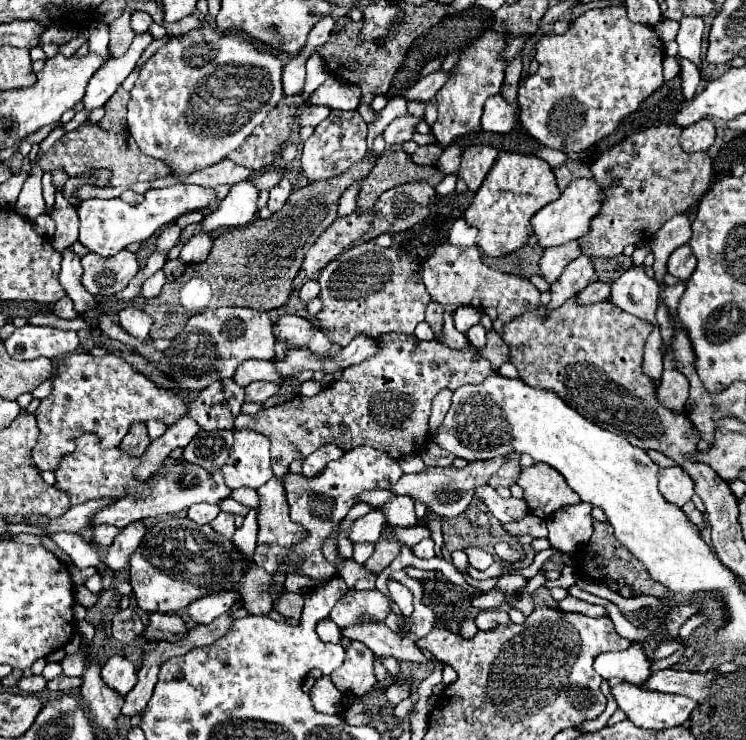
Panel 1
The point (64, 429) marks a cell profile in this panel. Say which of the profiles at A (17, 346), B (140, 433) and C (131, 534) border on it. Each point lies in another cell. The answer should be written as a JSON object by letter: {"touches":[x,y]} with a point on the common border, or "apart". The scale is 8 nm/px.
{"A":{"touches":[63,355]},"B":{"touches":[129,430]},"C":"apart"}

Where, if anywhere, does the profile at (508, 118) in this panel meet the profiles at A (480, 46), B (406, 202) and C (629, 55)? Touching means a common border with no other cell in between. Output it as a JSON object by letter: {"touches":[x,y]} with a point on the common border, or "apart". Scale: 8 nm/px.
{"A":{"touches":[483,110]},"B":"apart","C":{"touches":[519,110]}}

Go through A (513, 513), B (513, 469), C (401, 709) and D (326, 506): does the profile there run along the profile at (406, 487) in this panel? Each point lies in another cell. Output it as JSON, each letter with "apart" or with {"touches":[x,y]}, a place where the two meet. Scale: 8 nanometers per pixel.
{"A":{"touches":[475,490]},"B":{"touches":[496,470]},"C":"apart","D":{"touches":[396,480]}}

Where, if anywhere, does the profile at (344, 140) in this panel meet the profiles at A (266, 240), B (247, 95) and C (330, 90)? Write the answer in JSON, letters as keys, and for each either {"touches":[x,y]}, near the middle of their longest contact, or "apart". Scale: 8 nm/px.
{"A":{"touches":[342,172]},"B":"apart","C":{"touches":[344,110]}}

